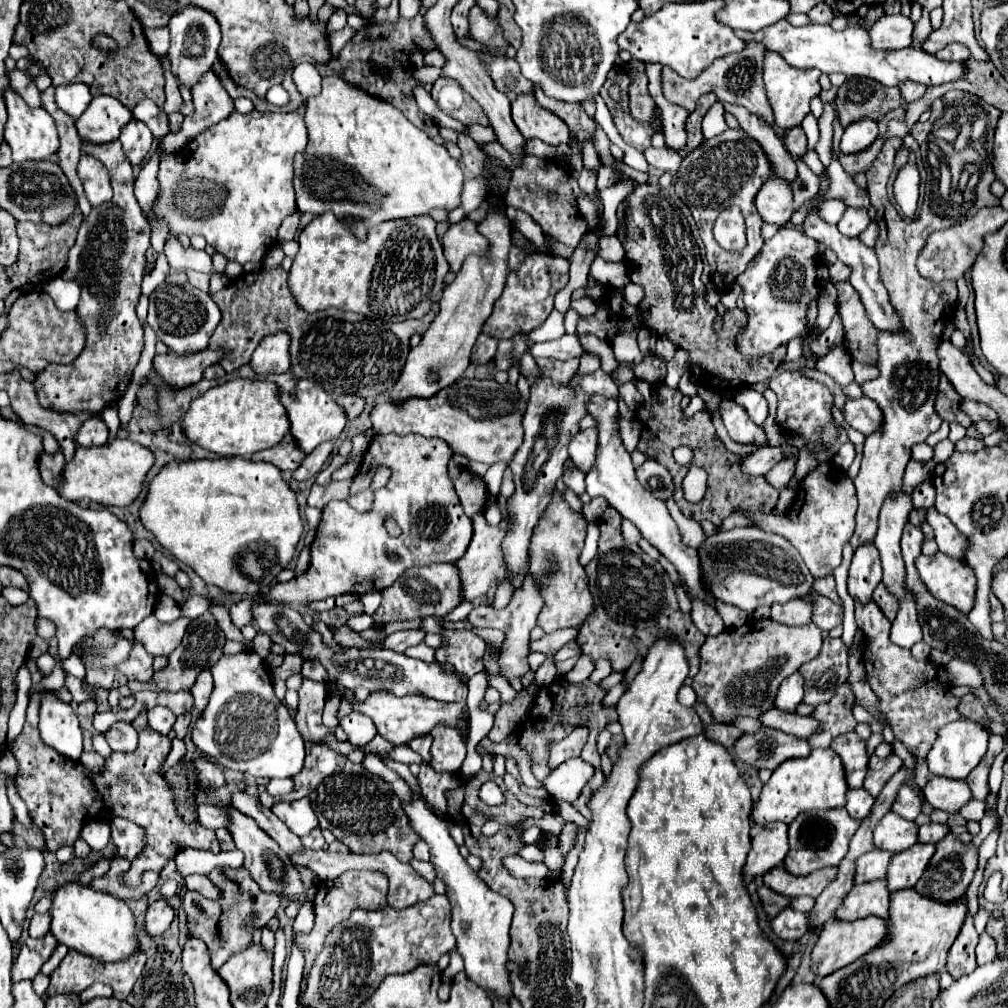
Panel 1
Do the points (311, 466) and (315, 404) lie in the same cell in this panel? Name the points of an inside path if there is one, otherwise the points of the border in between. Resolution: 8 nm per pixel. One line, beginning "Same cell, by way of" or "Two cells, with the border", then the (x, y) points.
Two cells, with the border (306, 455), (309, 455), (315, 448), (318, 448), (322, 443), (327, 443), (331, 440), (336, 441)

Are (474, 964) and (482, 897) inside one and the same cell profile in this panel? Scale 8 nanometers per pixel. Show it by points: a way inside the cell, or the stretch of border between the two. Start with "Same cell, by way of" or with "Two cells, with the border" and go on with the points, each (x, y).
Same cell, by way of (478, 930)

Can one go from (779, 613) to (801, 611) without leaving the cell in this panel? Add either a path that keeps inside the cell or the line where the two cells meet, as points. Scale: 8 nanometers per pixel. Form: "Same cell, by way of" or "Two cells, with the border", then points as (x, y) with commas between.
Same cell, by way of (777, 616)

